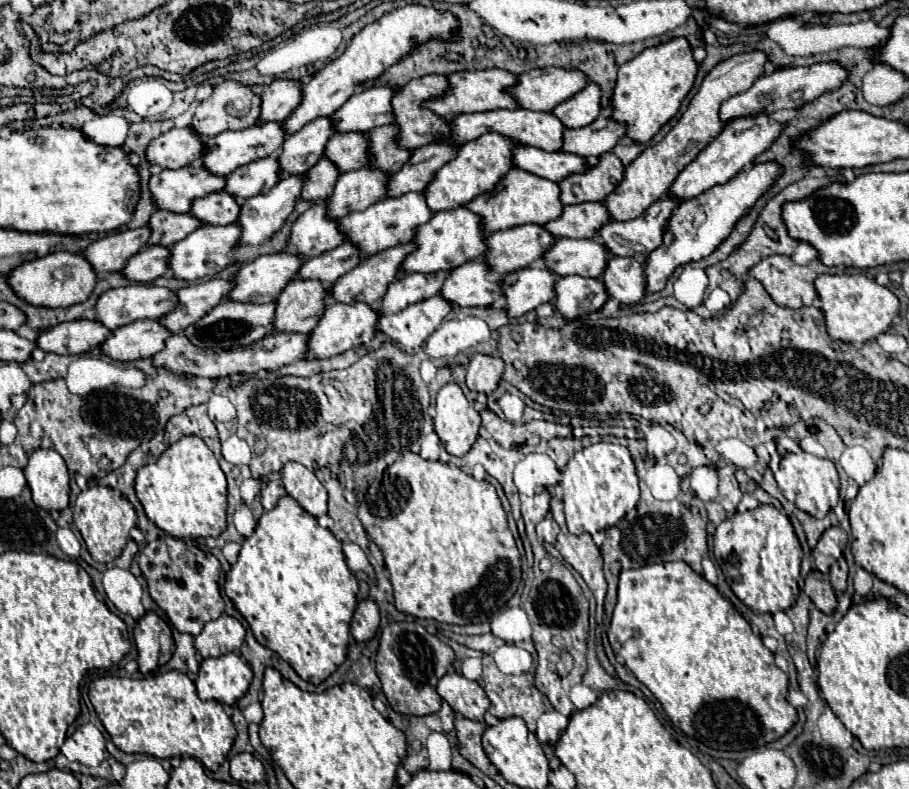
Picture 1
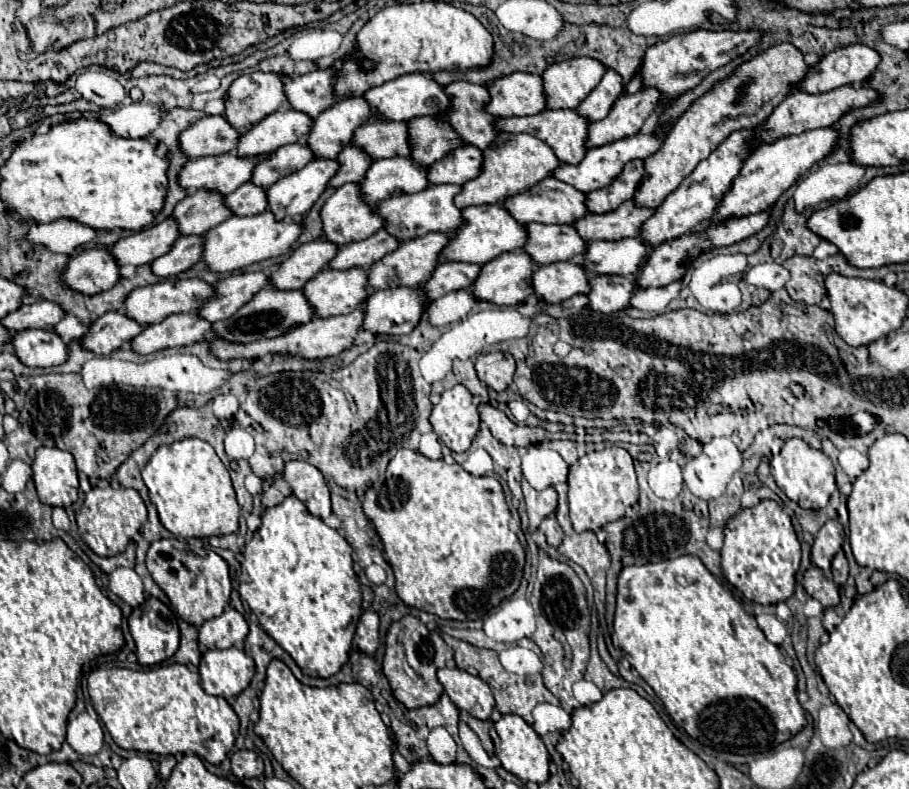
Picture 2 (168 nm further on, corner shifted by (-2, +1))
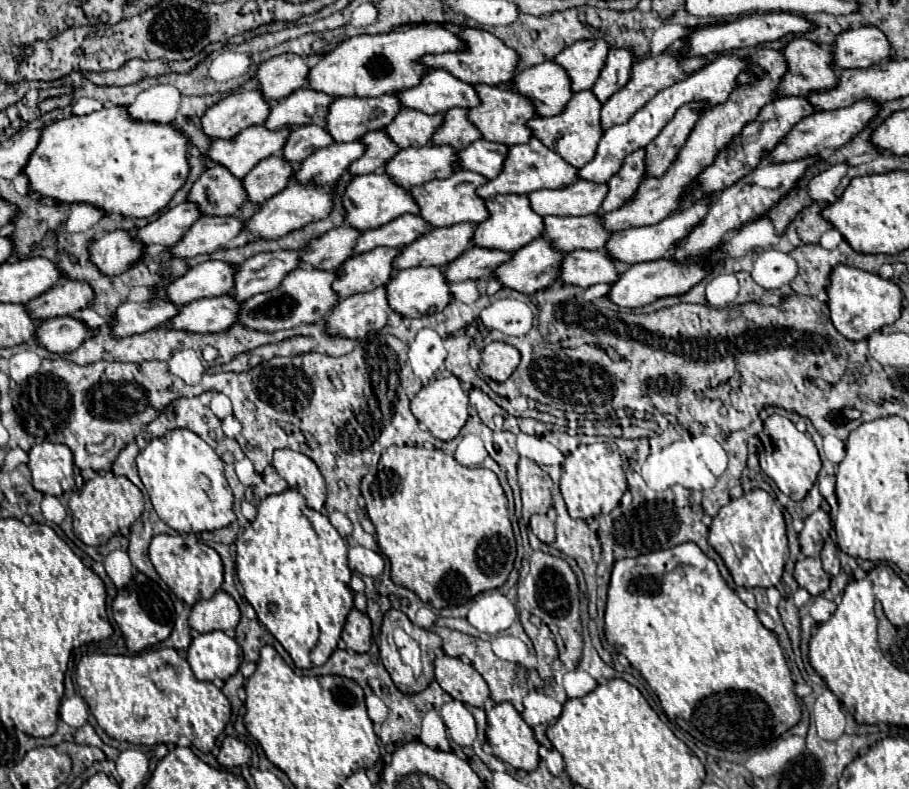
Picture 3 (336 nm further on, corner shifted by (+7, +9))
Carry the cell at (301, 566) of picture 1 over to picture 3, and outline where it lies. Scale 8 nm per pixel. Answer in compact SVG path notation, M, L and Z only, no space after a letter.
M287 488L281 494L271 494L257 506L257 518L251 528L237 538L237 578L243 586L247 602L255 608L257 620L281 642L297 668L323 666L337 648L345 618L353 608L353 590L349 586L351 570L347 566L347 540L333 528L327 516L305 504L305 498Z

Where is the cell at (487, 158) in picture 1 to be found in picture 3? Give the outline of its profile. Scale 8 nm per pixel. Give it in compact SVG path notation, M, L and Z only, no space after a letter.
M531 138L525 144L515 144L515 146L507 148L507 156L505 156L499 176L493 180L487 180L483 186L479 186L477 196L487 200L495 194L529 194L529 192L541 190L541 188L563 188L575 180L579 180L577 168L569 166L559 154L555 154L551 148L547 148L537 138Z

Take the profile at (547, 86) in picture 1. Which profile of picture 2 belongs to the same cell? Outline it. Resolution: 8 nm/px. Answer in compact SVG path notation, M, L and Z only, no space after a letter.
M572 58L552 64L544 74L548 108L578 108L598 86L606 66L596 58Z

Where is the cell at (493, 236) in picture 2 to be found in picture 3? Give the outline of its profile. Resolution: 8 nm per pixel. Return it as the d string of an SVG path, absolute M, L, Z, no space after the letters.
M497 194L495 198L485 200L485 208L489 212L489 218L479 222L475 226L473 234L473 244L479 248L489 248L489 250L503 250L503 252L513 252L531 240L539 238L543 234L543 220L539 214L535 214L529 206L527 196L517 196L517 194Z

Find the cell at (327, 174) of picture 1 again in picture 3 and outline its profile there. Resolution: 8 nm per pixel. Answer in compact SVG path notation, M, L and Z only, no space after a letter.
M367 132L359 138L361 144L365 144L365 154L349 164L347 172L351 174L369 174L369 172L381 172L385 162L393 158L393 154L399 152L395 142L385 132Z

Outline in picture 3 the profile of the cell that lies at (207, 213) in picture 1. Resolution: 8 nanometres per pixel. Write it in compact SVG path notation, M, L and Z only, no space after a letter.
M281 156L261 160L241 182L247 192L247 202L261 204L281 192L293 178L293 166Z

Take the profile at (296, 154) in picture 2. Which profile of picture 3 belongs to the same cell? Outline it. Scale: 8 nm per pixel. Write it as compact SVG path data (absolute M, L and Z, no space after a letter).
M295 126L283 146L283 158L287 162L291 162L293 166L299 166L299 162L303 162L309 154L313 154L313 150L325 148L333 144L333 138L329 138L329 134L325 134L325 128L321 126Z

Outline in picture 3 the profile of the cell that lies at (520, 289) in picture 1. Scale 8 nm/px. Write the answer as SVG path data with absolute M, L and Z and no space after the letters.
M573 250L563 254L559 280L563 284L573 286L593 286L599 282L615 282L617 280L617 266L603 250Z

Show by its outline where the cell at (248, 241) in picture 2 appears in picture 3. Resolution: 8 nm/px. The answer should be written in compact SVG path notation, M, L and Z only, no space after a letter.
M289 182L287 188L283 188L273 198L265 200L259 210L245 222L245 230L253 236L265 238L265 240L277 240L293 230L299 230L301 226L325 218L333 206L333 188L321 188L321 186L301 186L297 182Z

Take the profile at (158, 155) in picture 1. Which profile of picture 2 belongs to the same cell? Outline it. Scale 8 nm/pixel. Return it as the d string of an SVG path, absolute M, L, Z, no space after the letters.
M204 116L186 128L180 136L182 152L190 158L228 154L238 148L238 138L242 136L224 116Z

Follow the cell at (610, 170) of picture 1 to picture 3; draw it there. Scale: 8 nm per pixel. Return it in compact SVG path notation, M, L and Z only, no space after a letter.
M635 150L633 154L629 154L623 160L619 172L613 174L613 178L607 182L609 192L601 204L603 212L617 210L635 194L639 182L643 180L643 174L645 174L643 158L645 158L645 150Z

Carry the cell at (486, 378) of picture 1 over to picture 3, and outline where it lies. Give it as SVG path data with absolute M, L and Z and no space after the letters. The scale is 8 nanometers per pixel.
M491 342L481 352L479 372L495 382L505 382L519 362L519 350L505 342Z

